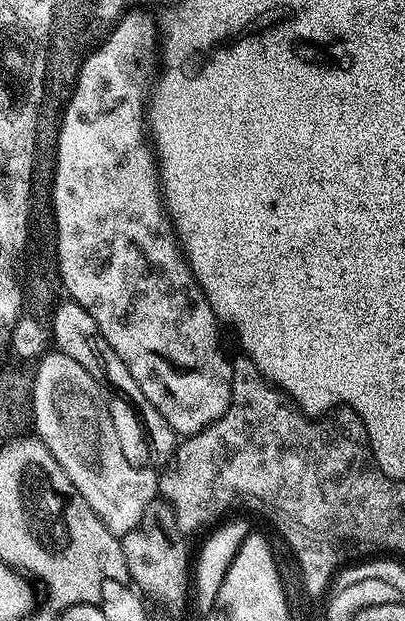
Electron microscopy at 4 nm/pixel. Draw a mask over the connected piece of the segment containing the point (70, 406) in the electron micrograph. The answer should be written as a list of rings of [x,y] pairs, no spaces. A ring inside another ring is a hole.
[[[52,350],[39,360],[33,371],[31,384],[31,409],[33,427],[36,427],[37,438],[53,453],[55,460],[65,469],[69,481],[85,497],[87,506],[93,509],[95,516],[107,526],[117,537],[128,535],[141,521],[145,509],[156,498],[155,490],[159,487],[159,479],[150,471],[152,468],[134,467],[123,452],[123,443],[119,440],[119,431],[107,412],[107,403],[103,400],[104,388],[73,357],[63,351]]]

